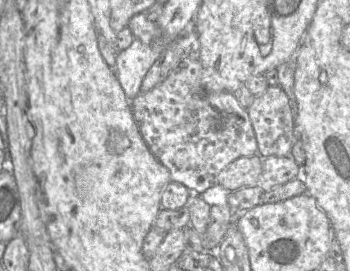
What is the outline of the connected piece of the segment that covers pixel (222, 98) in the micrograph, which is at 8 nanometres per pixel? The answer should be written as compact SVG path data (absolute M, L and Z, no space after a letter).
M199 56L182 60L161 84L150 91L140 92L130 100L130 107L150 152L169 170L171 181L183 184L192 194L201 194L218 184L219 173L234 160L258 152L247 109L239 104L231 92L208 92L202 86Z

